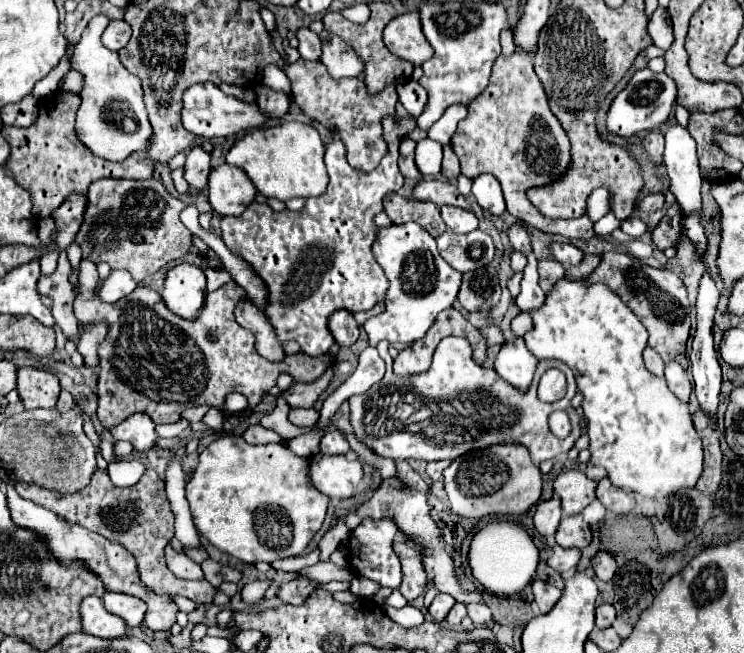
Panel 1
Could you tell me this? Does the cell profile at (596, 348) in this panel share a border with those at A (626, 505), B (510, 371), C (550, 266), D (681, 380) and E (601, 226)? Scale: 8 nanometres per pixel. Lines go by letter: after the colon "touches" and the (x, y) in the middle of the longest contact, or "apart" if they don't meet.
A: touches (620, 487)
B: touches (529, 350)
C: touches (554, 284)
D: touches (673, 393)
E: apart

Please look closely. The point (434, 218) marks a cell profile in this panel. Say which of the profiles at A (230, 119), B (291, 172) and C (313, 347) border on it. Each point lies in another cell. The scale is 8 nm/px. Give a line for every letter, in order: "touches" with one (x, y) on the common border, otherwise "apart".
A: apart
B: apart
C: touches (384, 197)

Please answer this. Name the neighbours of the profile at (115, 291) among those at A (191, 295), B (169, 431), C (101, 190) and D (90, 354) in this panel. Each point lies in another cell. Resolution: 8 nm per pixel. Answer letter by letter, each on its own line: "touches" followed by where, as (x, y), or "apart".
A: apart
B: apart
C: touches (128, 272)
D: apart

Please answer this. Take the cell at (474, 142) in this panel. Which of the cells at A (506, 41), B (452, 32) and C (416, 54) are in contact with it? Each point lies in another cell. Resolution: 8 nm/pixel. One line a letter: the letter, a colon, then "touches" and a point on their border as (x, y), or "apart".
A: touches (511, 54)
B: touches (488, 83)
C: apart

